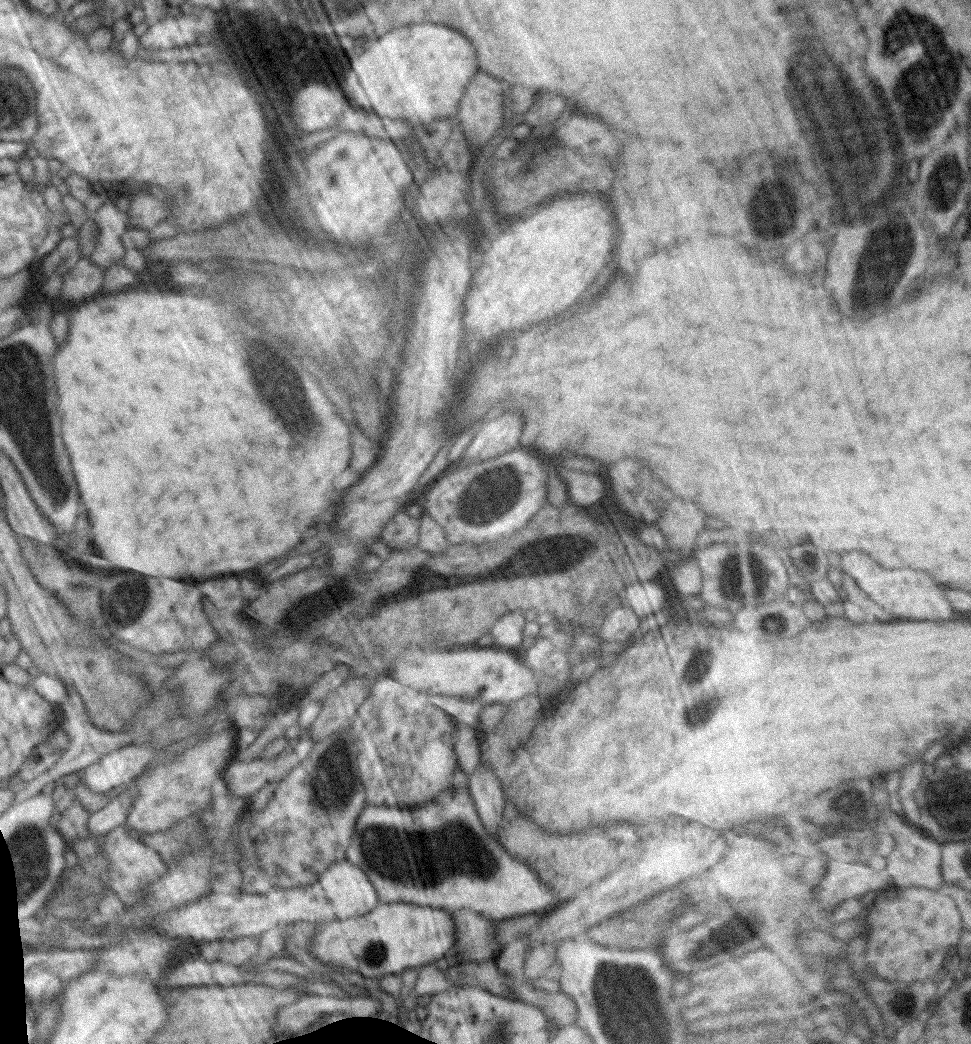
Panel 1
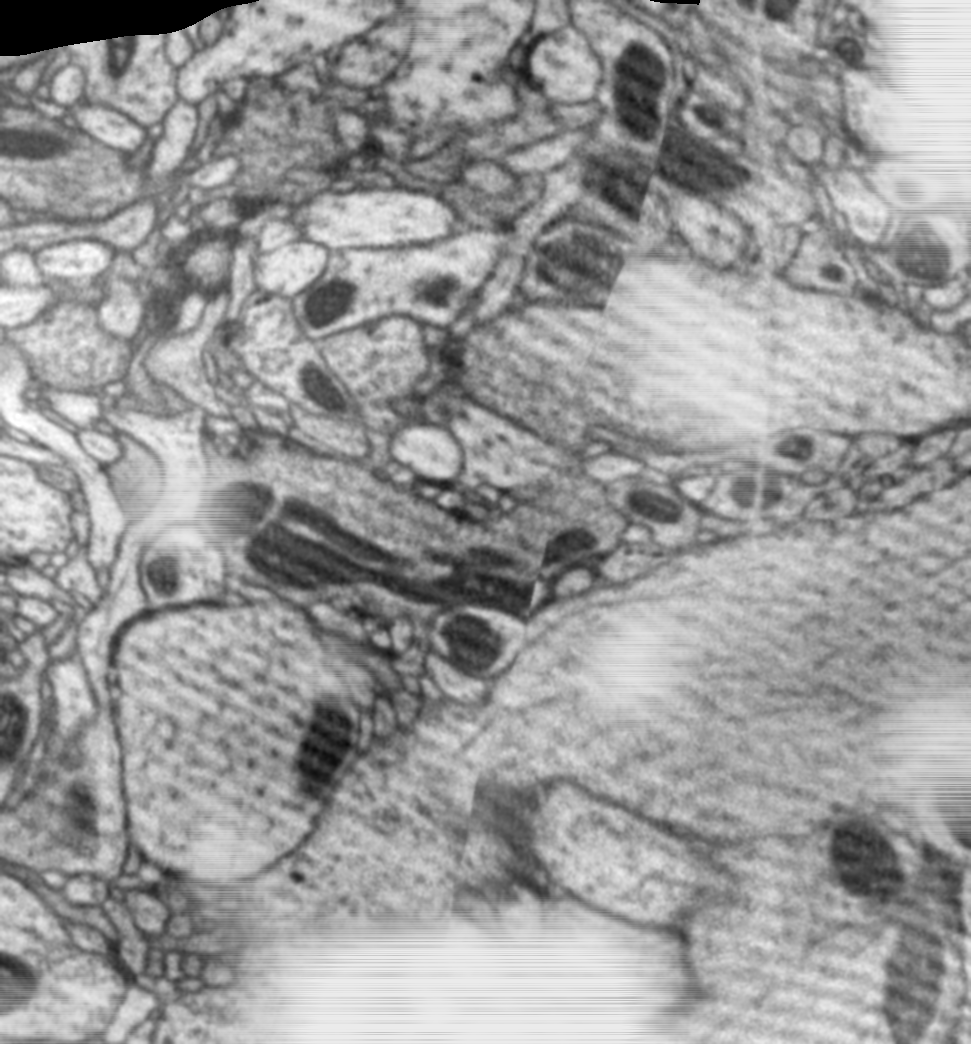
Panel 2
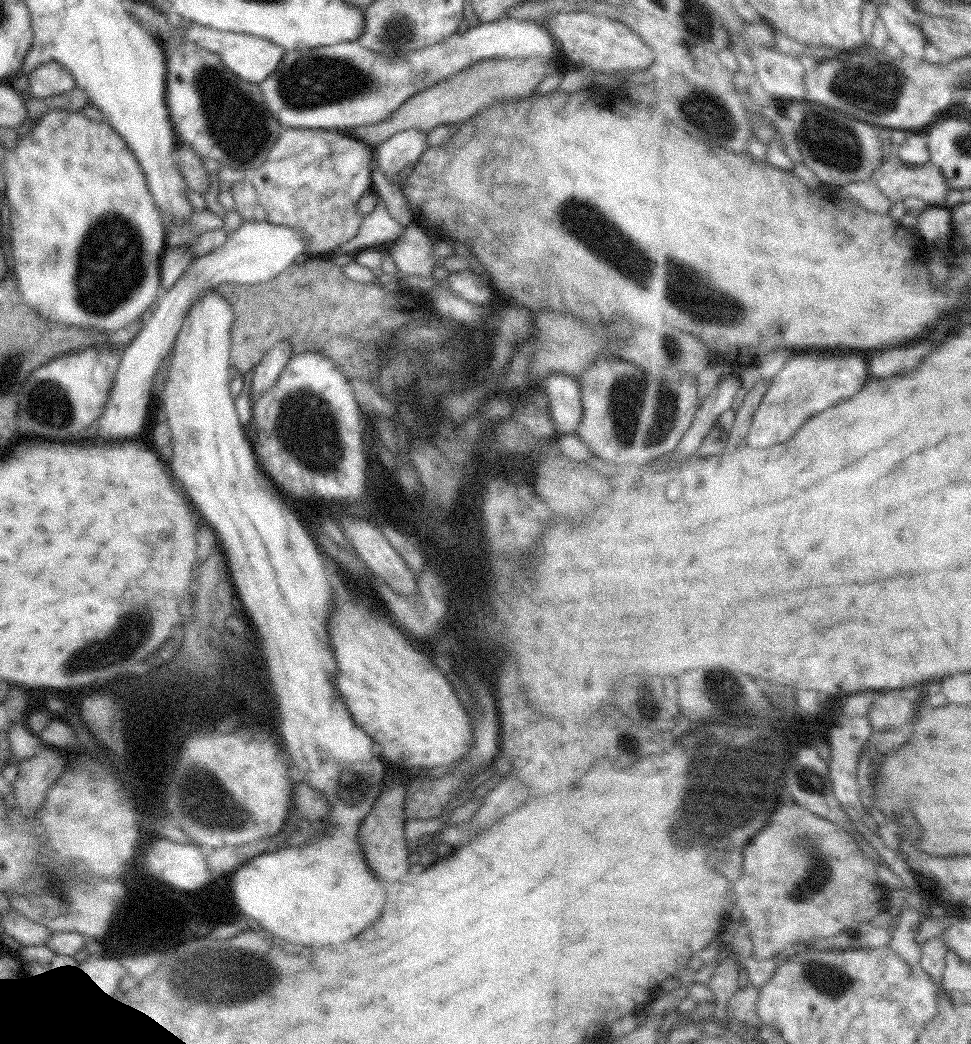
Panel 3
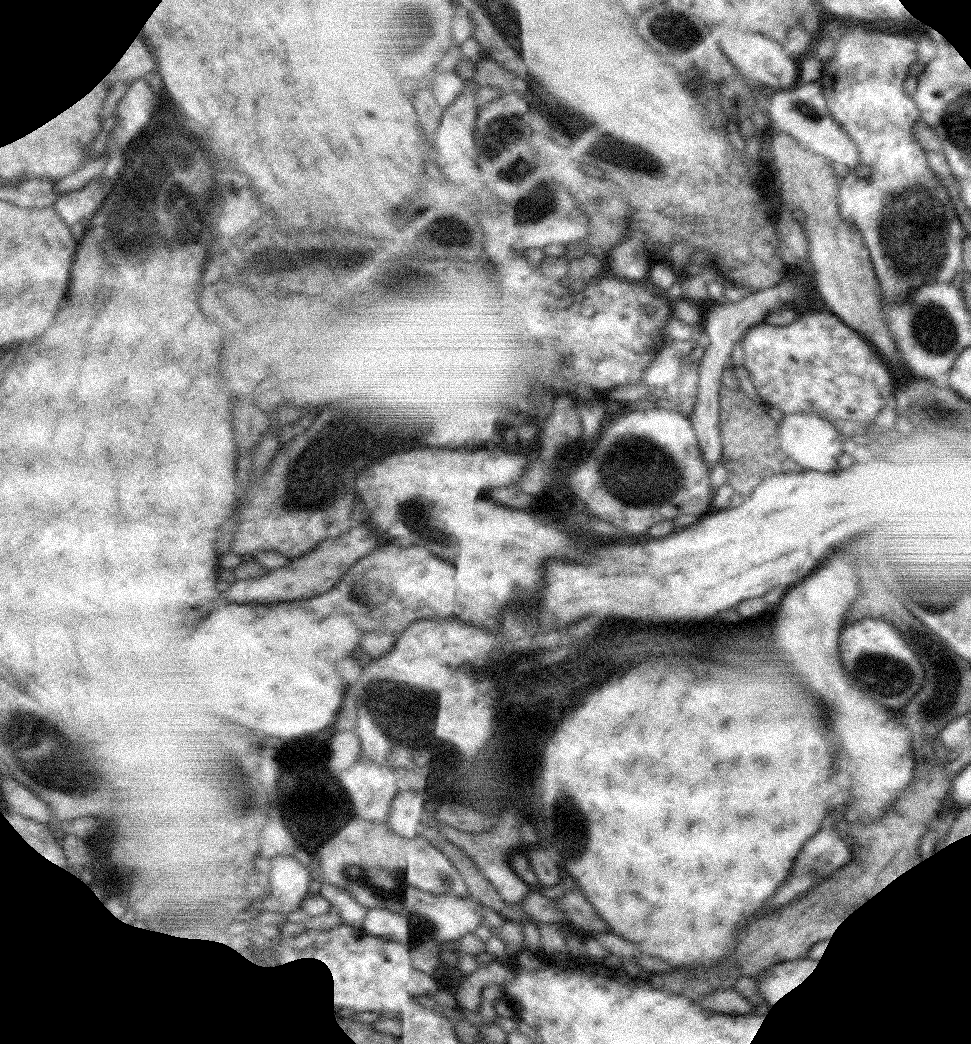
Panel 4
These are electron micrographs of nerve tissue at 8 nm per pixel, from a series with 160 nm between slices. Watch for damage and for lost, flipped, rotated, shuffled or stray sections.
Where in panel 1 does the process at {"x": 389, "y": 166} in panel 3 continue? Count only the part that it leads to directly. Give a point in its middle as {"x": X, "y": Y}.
{"x": 489, "y": 801}

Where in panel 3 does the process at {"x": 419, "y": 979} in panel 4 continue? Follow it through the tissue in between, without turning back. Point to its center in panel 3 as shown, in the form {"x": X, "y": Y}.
{"x": 27, "y": 934}

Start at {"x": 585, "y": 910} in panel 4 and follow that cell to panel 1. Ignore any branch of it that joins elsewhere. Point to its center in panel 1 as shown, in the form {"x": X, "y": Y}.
{"x": 82, "y": 280}

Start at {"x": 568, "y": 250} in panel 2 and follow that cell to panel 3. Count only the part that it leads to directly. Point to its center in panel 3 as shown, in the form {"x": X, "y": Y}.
{"x": 459, "y": 97}

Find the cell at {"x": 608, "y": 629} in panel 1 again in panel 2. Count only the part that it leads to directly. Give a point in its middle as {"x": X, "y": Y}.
{"x": 607, "y": 468}

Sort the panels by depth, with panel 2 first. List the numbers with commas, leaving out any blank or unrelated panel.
2, 1, 3, 4

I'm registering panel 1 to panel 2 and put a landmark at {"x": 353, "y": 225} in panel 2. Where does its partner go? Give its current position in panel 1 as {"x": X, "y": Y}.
{"x": 405, "y": 930}

